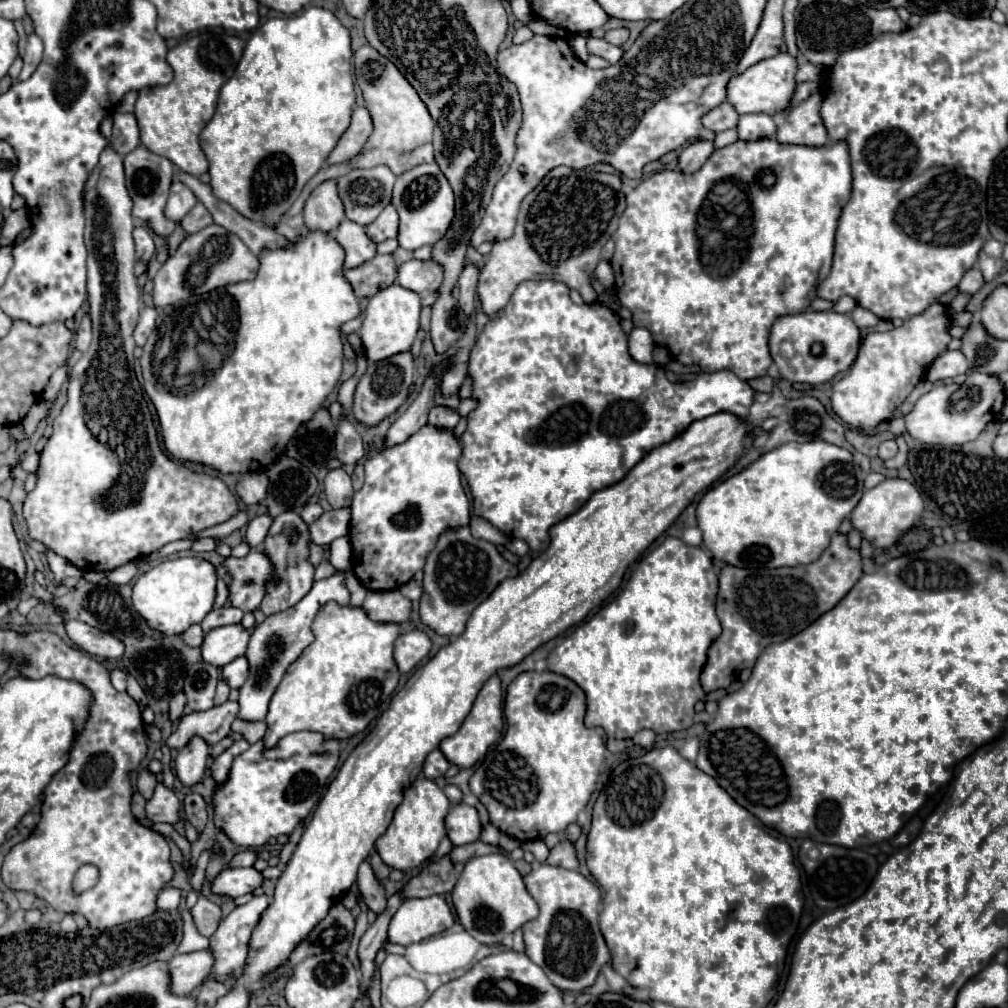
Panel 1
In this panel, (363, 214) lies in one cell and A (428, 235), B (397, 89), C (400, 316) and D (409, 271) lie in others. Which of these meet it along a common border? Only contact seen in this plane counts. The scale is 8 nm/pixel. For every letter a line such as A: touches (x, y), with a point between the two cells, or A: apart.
A: touches (392, 189)
B: touches (368, 167)
C: apart
D: apart

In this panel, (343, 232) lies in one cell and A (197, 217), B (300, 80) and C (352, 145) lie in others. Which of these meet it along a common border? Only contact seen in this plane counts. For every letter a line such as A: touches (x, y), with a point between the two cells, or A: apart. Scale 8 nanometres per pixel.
A: apart
B: apart
C: apart

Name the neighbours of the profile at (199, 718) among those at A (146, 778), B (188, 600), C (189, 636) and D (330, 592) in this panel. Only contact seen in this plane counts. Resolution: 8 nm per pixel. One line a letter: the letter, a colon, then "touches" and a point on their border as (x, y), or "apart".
A: apart
B: apart
C: apart
D: touches (238, 708)

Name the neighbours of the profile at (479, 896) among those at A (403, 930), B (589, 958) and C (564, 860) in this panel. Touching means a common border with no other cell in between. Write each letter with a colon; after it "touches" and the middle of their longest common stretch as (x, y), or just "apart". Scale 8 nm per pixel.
A: touches (455, 914)
B: touches (533, 898)
C: apart

